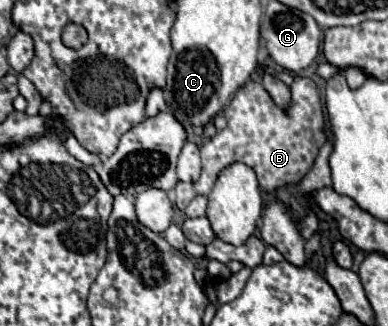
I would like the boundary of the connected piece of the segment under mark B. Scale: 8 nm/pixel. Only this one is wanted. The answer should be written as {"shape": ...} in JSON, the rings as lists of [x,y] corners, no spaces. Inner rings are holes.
{"shape":[[[294,78],[294,84],[290,86],[292,90],[292,104],[290,104],[290,112],[282,114],[282,110],[272,102],[270,94],[264,90],[262,84],[258,82],[246,82],[244,86],[240,86],[240,90],[234,94],[234,98],[230,100],[230,106],[226,106],[224,110],[224,118],[226,118],[226,128],[220,130],[214,138],[206,140],[204,146],[200,148],[200,156],[202,156],[202,174],[198,178],[198,182],[192,182],[192,198],[198,194],[210,194],[216,176],[220,174],[222,168],[226,168],[230,162],[244,162],[248,164],[260,182],[260,188],[266,192],[272,192],[288,182],[300,182],[308,170],[314,164],[314,158],[320,150],[320,146],[326,142],[324,136],[324,114],[322,114],[322,104],[320,104],[320,94],[316,90],[316,84],[310,78]]]}

